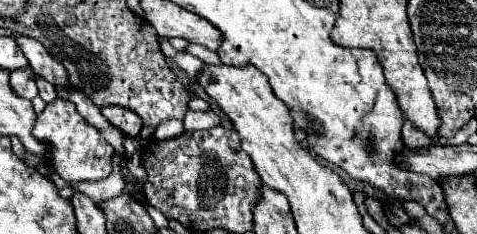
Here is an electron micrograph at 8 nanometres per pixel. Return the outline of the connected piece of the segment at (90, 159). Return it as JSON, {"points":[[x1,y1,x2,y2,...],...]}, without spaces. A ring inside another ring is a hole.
{"points":[[56,98,54,102,46,104,44,112,38,114,36,126,32,130,36,140,50,144,50,158,52,164,66,182,80,182,80,180,102,180,112,170,112,152,114,148,102,138,100,130,88,124,76,110,76,106,66,98]]}

